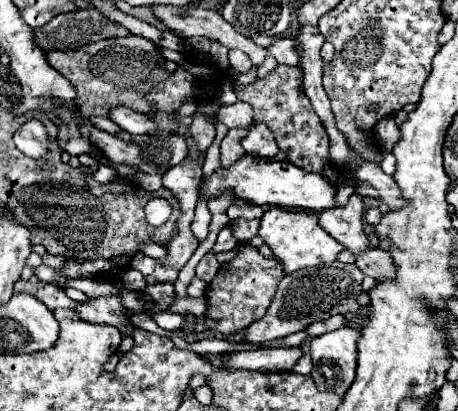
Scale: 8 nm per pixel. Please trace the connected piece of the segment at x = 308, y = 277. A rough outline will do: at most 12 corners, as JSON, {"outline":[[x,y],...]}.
{"outline":[[354,264],[286,274],[266,316],[244,330],[264,344],[332,314],[358,312]]}

